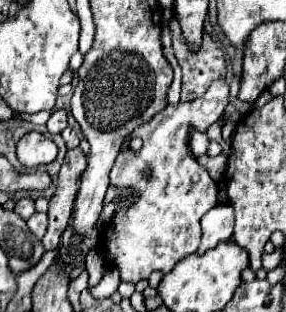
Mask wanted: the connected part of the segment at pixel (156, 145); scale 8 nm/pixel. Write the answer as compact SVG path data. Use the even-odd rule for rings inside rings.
M219 79L203 97L189 103L179 101L177 105L167 105L151 123L139 125L131 133L131 139L139 137L143 141L143 147L133 151L127 145L111 169L109 183L119 195L113 199L115 213L101 241L105 259L119 269L121 281L137 283L147 279L153 271L169 273L179 259L197 251L201 243L199 221L217 205L217 185L193 155L189 137L193 131L207 131L209 125L219 121L227 105L229 85L225 79ZM127 189L133 197L129 203L121 197Z

